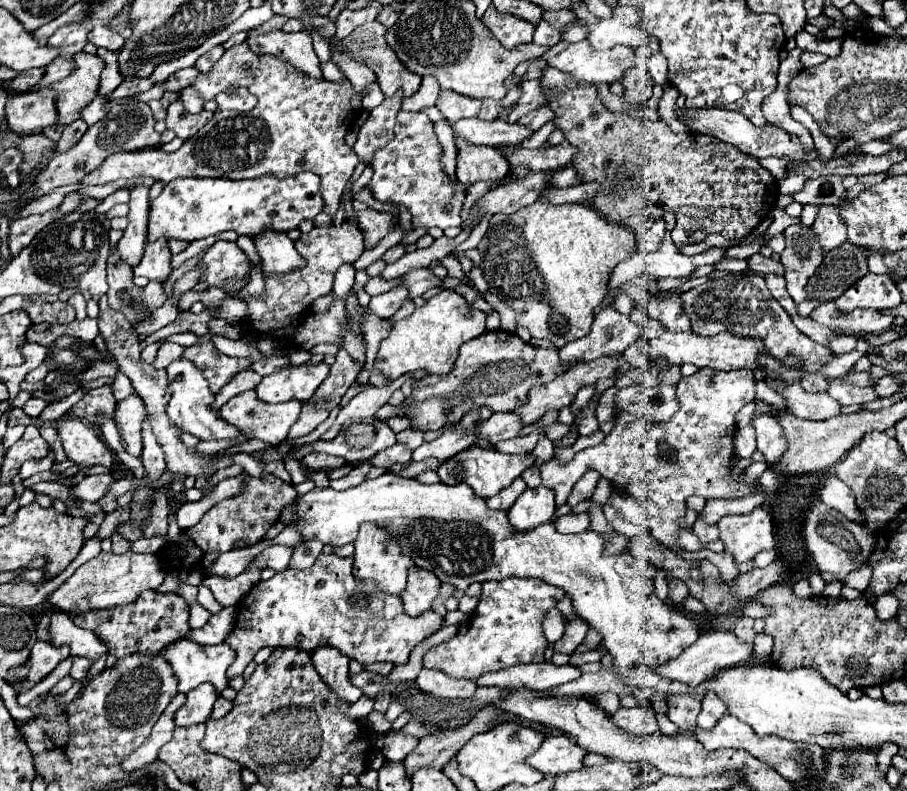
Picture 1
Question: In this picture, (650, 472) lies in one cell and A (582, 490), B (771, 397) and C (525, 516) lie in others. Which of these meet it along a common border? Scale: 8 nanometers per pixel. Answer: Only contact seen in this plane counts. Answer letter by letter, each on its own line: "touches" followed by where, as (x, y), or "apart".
A: touches (580, 478)
B: touches (755, 390)
C: touches (553, 492)

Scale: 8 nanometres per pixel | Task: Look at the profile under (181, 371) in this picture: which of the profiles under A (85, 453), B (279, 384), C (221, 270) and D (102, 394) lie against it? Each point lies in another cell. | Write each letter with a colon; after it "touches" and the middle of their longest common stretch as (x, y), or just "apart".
A: apart
B: apart
C: apart
D: apart

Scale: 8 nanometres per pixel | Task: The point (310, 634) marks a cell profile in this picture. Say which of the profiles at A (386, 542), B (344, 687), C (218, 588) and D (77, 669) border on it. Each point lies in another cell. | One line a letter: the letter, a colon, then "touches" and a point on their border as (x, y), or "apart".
A: touches (371, 581)
B: touches (333, 648)
C: touches (248, 592)
D: apart

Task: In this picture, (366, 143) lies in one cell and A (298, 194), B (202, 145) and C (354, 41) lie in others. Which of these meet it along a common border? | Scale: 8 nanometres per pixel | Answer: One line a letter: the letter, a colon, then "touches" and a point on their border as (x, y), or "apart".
A: apart
B: touches (355, 153)
C: touches (395, 91)

